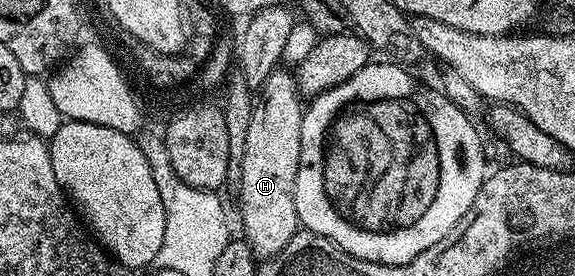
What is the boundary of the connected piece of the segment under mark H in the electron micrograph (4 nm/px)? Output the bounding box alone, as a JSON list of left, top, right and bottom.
[241,68,303,255]

